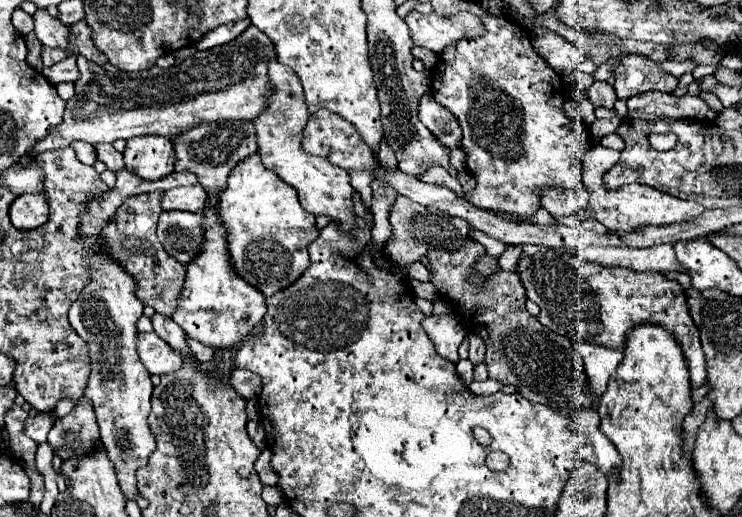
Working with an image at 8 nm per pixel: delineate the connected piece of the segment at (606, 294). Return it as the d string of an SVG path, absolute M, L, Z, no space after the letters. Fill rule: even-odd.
M542 250L534 256L522 256L518 274L526 288L528 300L540 306L538 320L552 332L570 338L574 344L590 342L606 348L622 348L628 330L642 322L654 322L670 330L688 360L692 388L704 384L706 364L700 346L698 328L690 320L686 292L678 280L662 272L634 272L630 268L600 268L594 262L578 260L572 254ZM636 314L636 322L632 318Z

